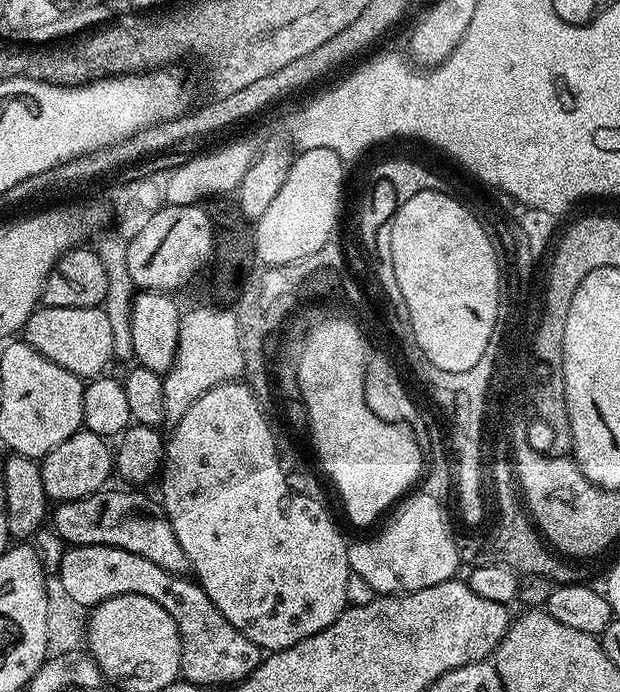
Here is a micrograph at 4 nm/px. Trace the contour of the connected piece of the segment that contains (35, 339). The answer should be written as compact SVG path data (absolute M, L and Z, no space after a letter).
M74 306L37 307L24 323L22 339L34 346L38 354L58 362L62 370L81 378L95 378L105 371L108 363L113 363L114 337L110 332L109 319L103 307L75 308Z

